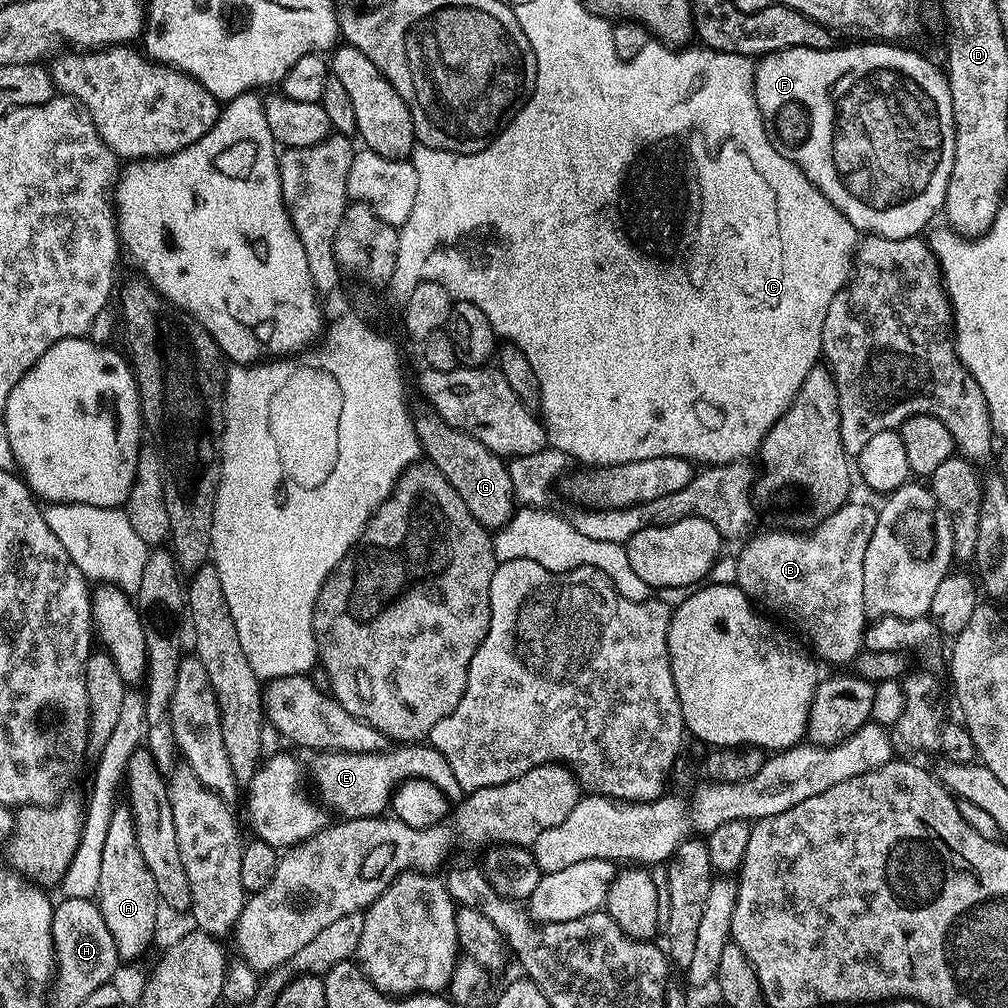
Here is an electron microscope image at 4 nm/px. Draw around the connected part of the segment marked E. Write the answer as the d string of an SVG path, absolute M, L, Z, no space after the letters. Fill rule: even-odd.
M406 742L370 754L318 752L311 758L310 780L316 783L315 795L319 803L333 813L336 811L340 815L337 817L344 820L379 817L383 813L380 811L391 805L396 789L408 780L434 782L434 786L438 786L450 802L459 802L466 795L464 788L458 786L458 778L454 778L454 770L450 770L450 762L446 762L446 758L442 758L442 754L438 754L438 750L427 742Z

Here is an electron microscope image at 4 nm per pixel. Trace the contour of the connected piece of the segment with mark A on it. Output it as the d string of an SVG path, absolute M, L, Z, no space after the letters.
M118 806L110 817L110 826L106 826L98 903L106 930L110 930L114 938L117 957L121 961L138 959L152 944L152 935L156 932L156 911L161 911L162 905L154 878L146 868L142 850L138 848L134 818L127 806Z

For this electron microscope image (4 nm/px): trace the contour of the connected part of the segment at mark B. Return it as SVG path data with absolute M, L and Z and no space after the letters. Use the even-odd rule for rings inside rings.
M849 502L805 533L767 530L761 536L754 537L741 550L740 556L735 557L736 587L741 588L749 600L761 609L769 608L774 615L789 620L812 643L811 651L821 661L824 659L828 664L840 664L836 666L851 665L864 648L866 613L862 598L862 566L866 562L866 546L870 546L870 534L874 534L876 514L875 507Z

